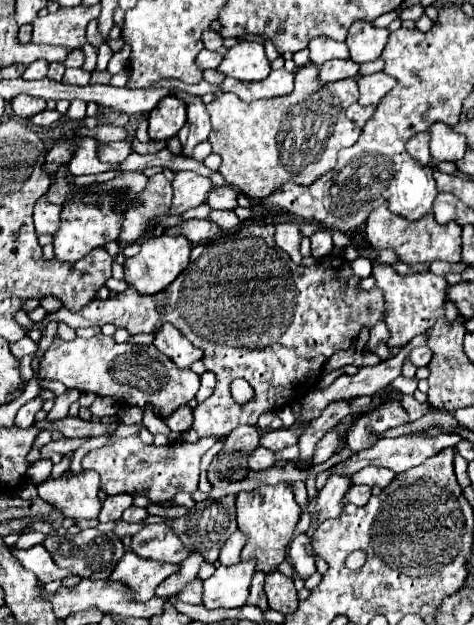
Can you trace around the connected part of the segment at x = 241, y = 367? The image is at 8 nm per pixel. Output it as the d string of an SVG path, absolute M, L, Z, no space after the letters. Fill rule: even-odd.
M246 222L246 224L242 224L240 228L222 232L218 238L214 238L214 240L210 240L210 242L196 244L196 246L192 248L190 264L186 266L186 270L184 270L166 290L162 290L162 292L158 292L158 294L152 294L152 296L148 294L148 296L146 296L146 294L140 294L136 288L128 286L124 292L120 292L120 294L116 294L116 296L110 296L110 298L106 298L106 300L94 298L92 302L88 302L88 304L86 304L82 310L78 310L78 312L70 312L70 310L66 310L66 308L60 308L58 312L46 314L46 318L44 318L42 322L36 322L32 328L24 328L24 332L46 328L48 322L64 322L64 324L68 324L68 326L74 328L74 330L78 330L78 328L82 328L82 326L104 326L104 324L110 324L110 322L112 322L116 328L126 328L130 334L154 334L164 322L174 324L184 336L190 338L190 342L192 342L194 346L198 346L198 348L204 350L202 362L204 362L206 370L210 370L210 372L216 374L216 388L214 388L212 396L208 396L204 402L200 402L200 404L194 408L194 426L192 426L192 428L198 432L198 436L228 436L236 426L240 426L240 424L256 424L258 418L260 418L260 414L264 414L264 412L276 412L276 410L288 406L290 402L296 402L296 400L304 398L304 396L318 384L318 380L320 380L320 376L322 376L322 372L324 372L324 366L326 366L328 358L330 358L336 350L346 350L346 348L350 348L352 342L358 338L358 334L360 334L362 328L372 328L372 326L376 326L378 322L384 322L384 314L386 314L386 306L384 306L384 304L386 304L386 300L384 300L384 292L382 292L380 288L374 286L374 288L370 288L370 290L358 290L358 280L356 280L356 276L352 274L352 266L350 266L348 260L346 260L346 274L340 270L338 264L332 264L332 258L324 258L324 264L322 264L322 262L316 262L314 266L308 266L308 268L306 268L306 266L298 266L298 264L294 264L294 262L288 258L288 254L284 254L284 250L280 250L280 248L276 246L276 242L274 242L274 238L272 238L272 224ZM234 378L244 378L244 380L250 382L250 386L254 388L254 398L252 398L250 402L246 402L246 404L236 404L236 402L232 400L230 382L232 382Z

